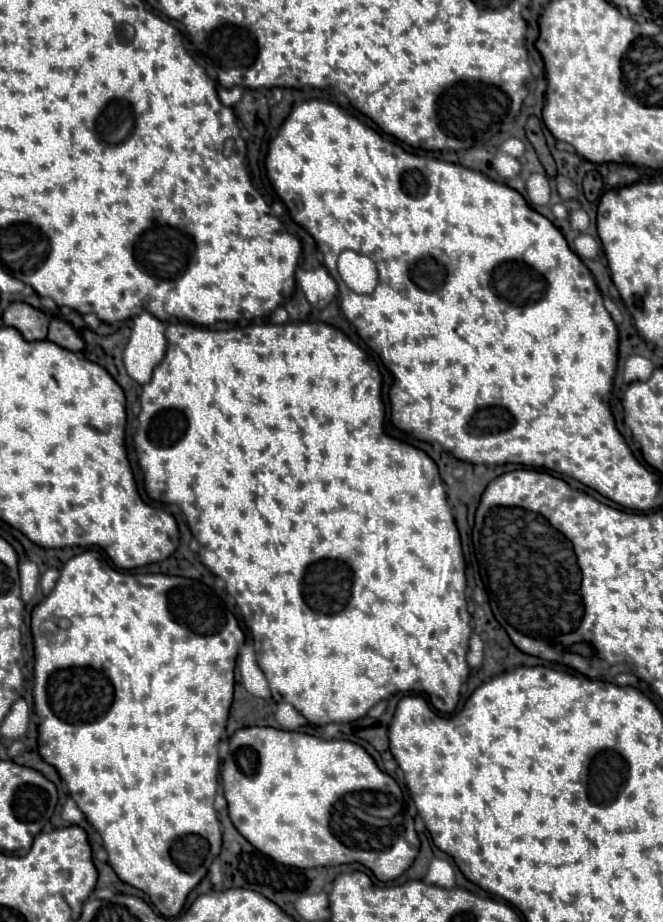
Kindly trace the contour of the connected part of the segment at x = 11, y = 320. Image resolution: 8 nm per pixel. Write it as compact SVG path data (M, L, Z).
M11 302L11 306L3 314L3 322L11 328L17 328L27 342L47 338L49 316L25 302Z

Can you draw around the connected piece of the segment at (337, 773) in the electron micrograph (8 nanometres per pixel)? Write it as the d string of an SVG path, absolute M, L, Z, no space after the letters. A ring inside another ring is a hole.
M259 726L241 728L229 740L229 756L223 760L223 766L221 766L221 782L223 782L223 794L227 800L227 810L229 810L229 818L233 826L251 846L271 856L279 864L293 866L293 868L317 868L317 866L339 866L339 864L359 862L365 868L369 868L377 880L387 882L387 880L401 876L411 866L411 862L415 860L419 852L419 838L413 828L413 818L403 808L401 788L395 784L395 780L389 774L383 774L377 768L375 760L359 744L353 744L347 740L321 740L309 734L285 732L285 730L275 730L275 728L259 728Z

